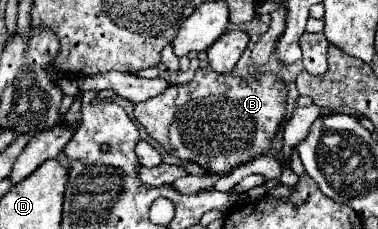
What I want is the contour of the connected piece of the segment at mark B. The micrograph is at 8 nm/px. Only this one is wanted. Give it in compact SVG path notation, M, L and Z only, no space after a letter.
M206 70L206 76L200 76L188 84L168 86L162 94L146 102L138 102L134 106L134 116L146 128L146 132L156 142L160 142L168 152L176 154L178 158L198 162L208 172L224 176L236 164L266 154L266 150L272 144L274 132L282 122L284 106L286 106L286 86L274 74L256 74L240 78L234 74L216 74L214 70Z

